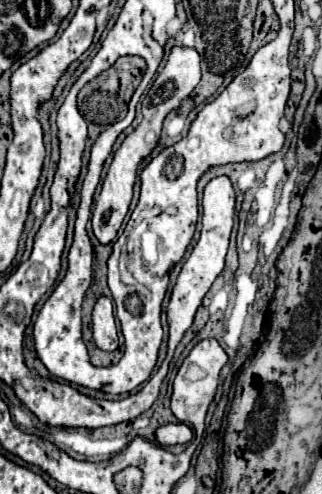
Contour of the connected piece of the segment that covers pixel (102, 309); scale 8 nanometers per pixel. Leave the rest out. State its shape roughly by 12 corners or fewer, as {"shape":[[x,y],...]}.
{"shape":[[100,296],[92,312],[94,342],[118,350],[114,304]]}

